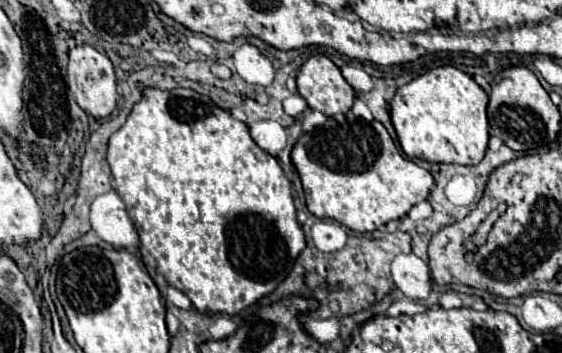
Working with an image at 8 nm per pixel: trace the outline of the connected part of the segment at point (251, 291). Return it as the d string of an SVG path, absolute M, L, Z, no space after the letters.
M157 88L143 90L143 98L133 106L123 128L119 128L111 136L107 160L111 166L111 174L115 178L115 190L119 192L121 200L125 202L127 212L129 212L135 228L137 228L140 240L139 253L142 261L147 266L155 268L159 274L163 274L163 278L173 288L187 294L187 298L193 302L193 308L199 310L201 314L235 316L241 310L245 310L247 306L261 300L263 296L271 294L283 282L283 278L287 278L287 274L291 272L291 266L295 264L295 258L305 248L305 236L303 236L303 230L301 230L297 216L295 216L291 184L285 178L283 168L279 166L277 158L273 158L271 154L267 154L265 150L261 150L253 142L253 138L249 136L247 124L235 120L227 110L221 110L219 106L215 106L207 96L201 96L201 94L197 94L193 90L185 90L185 88L175 88L169 92L163 92Z

